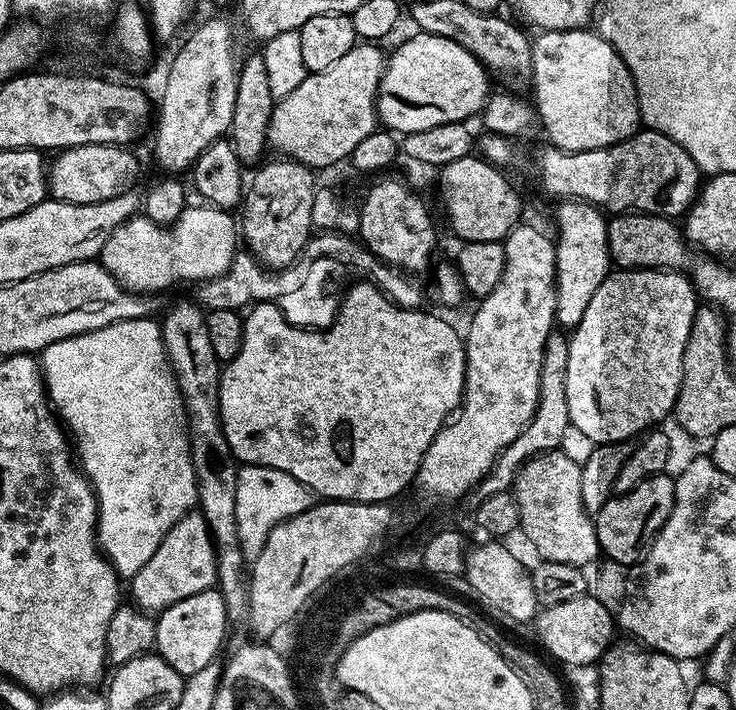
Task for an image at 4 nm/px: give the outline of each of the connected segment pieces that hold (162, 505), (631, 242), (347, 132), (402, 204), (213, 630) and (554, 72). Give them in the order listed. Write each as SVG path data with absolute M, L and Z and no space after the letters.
M152 318L143 320L119 320L116 324L106 326L102 330L94 330L86 334L71 336L65 340L46 346L39 357L40 367L44 374L44 386L48 389L48 399L59 419L66 425L71 439L74 441L74 452L78 463L96 491L96 539L100 541L100 551L108 557L112 567L121 577L130 578L154 558L154 550L166 538L166 534L180 519L197 507L196 475L190 462L190 446L188 445L188 418L184 415L184 399L176 385L176 376L166 354L164 339L160 333L160 324Z
M616 214L608 220L608 245L613 261L621 269L662 268L688 270L692 264L692 252L681 225L666 216L643 214Z
M358 42L334 66L326 66L321 72L309 72L302 86L290 90L290 94L279 97L272 110L268 127L268 143L277 148L281 157L298 160L313 170L328 168L339 160L347 161L352 151L371 132L378 128L377 96L380 93L380 78L386 67L385 53L380 53L375 43Z
M388 176L380 180L364 196L364 204L359 205L360 209L360 230L358 239L369 252L385 264L400 269L405 274L416 274L412 272L424 272L433 267L432 255L436 252L436 224L424 205L424 200L404 180L395 180Z
M207 588L202 590L202 594L194 594L194 598L182 598L182 602L159 613L155 621L155 651L186 678L190 674L198 674L198 670L210 666L217 659L216 655L224 644L224 635L228 632L230 617L220 591Z
M587 27L568 28L564 32L541 31L537 36L540 37L535 37L532 46L535 60L530 84L537 88L534 95L536 114L551 147L561 148L564 152L598 150L622 142L638 131L642 121L640 104L636 100L636 87L626 62L622 62L610 42Z

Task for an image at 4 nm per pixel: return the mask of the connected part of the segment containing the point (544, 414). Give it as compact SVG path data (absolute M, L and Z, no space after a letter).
M554 330L546 338L546 350L542 354L542 382L540 383L540 397L536 412L530 418L530 422L502 450L502 454L496 459L496 464L489 471L487 476L480 481L478 492L481 497L489 496L495 492L507 492L511 489L516 475L520 473L520 467L530 458L534 458L543 452L555 452L562 442L562 434L566 426L570 424L570 406L566 406L566 365L570 359L568 349L568 336L563 331Z

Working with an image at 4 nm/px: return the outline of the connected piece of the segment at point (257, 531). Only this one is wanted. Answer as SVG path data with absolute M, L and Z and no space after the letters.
M243 465L238 471L236 521L245 557L255 558L262 554L262 546L266 546L266 538L270 532L283 520L289 520L305 512L313 503L313 493L309 492L306 486L302 486L298 478L290 478L290 474L266 466Z

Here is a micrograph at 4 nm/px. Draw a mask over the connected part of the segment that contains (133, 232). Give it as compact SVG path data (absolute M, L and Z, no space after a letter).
M200 206L204 208L185 207L181 216L174 221L171 226L161 226L143 214L137 214L132 219L127 220L102 246L98 257L99 263L103 264L104 269L120 281L126 288L141 294L156 294L159 288L168 288L171 284L176 284L179 280L196 280L203 282L213 280L226 270L230 270L232 259L235 258L238 245L238 224L232 221L231 211L217 208L215 206Z

